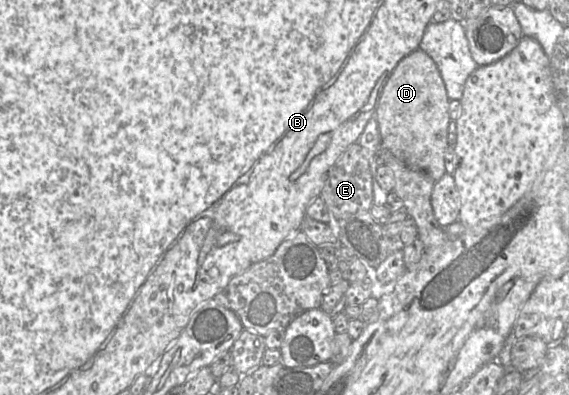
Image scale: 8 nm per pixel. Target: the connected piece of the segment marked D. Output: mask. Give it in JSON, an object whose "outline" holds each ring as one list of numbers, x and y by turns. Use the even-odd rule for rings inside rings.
{"outline":[[418,48,395,67,375,106,382,147,407,166,424,171,435,182,446,173,444,153,448,146,449,101,436,63]]}

